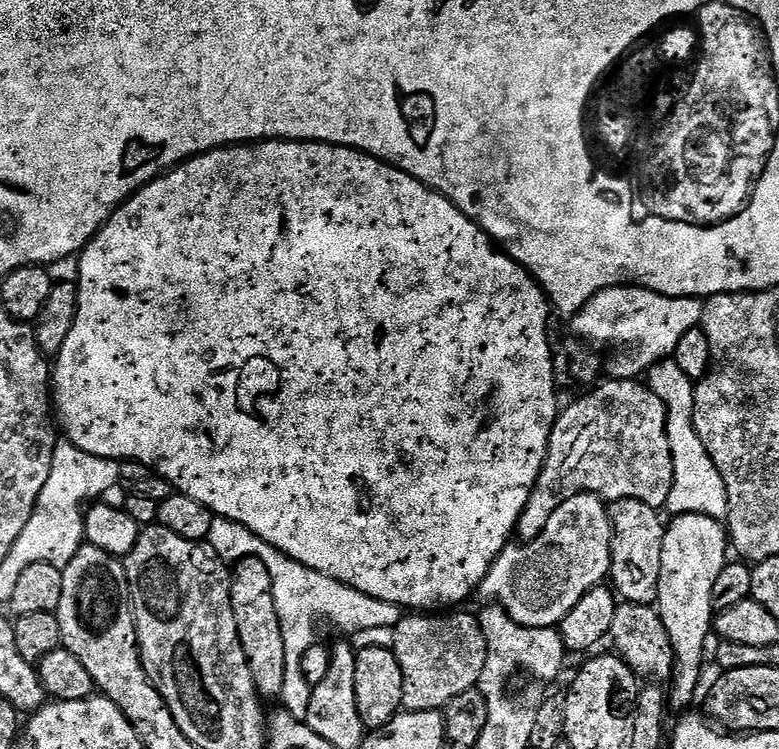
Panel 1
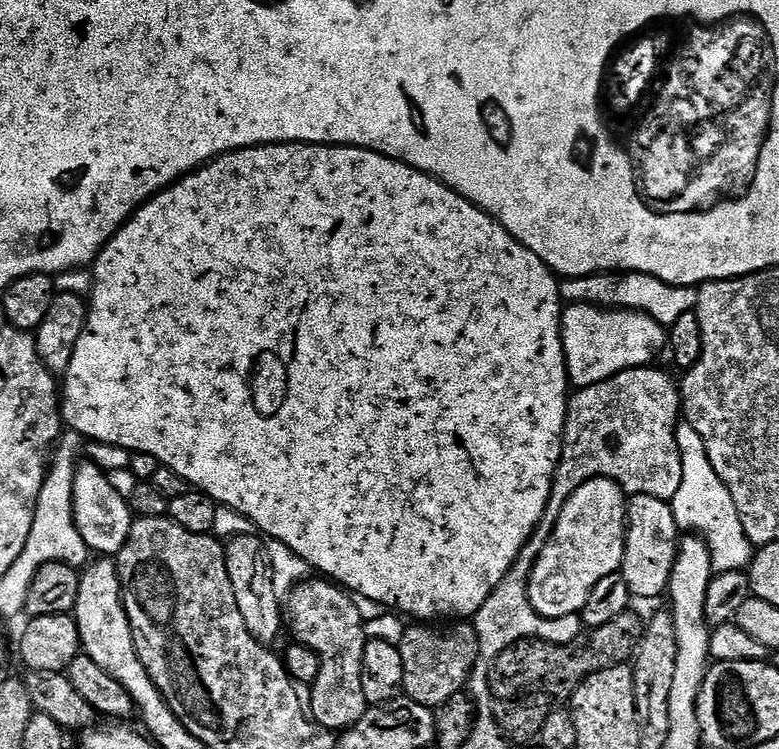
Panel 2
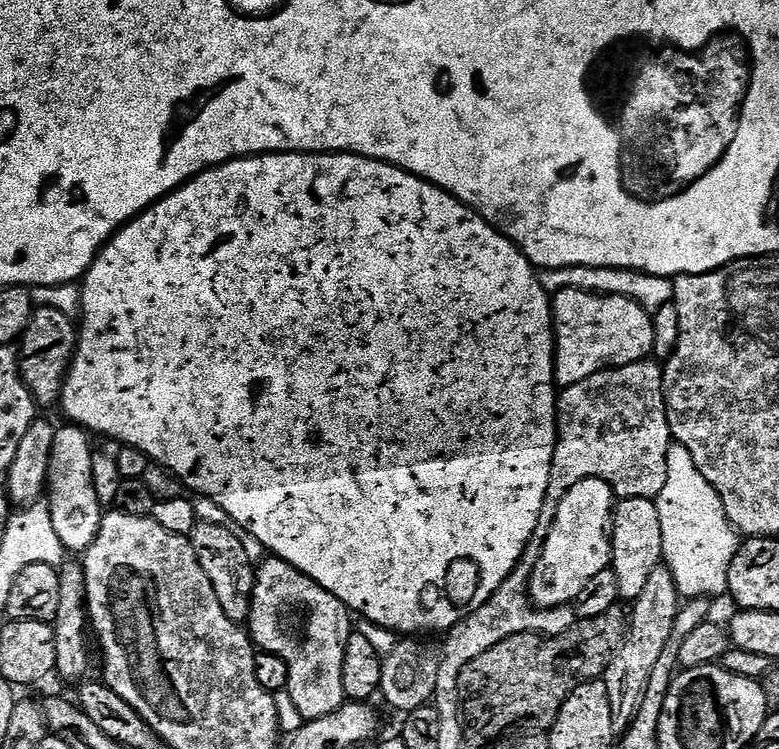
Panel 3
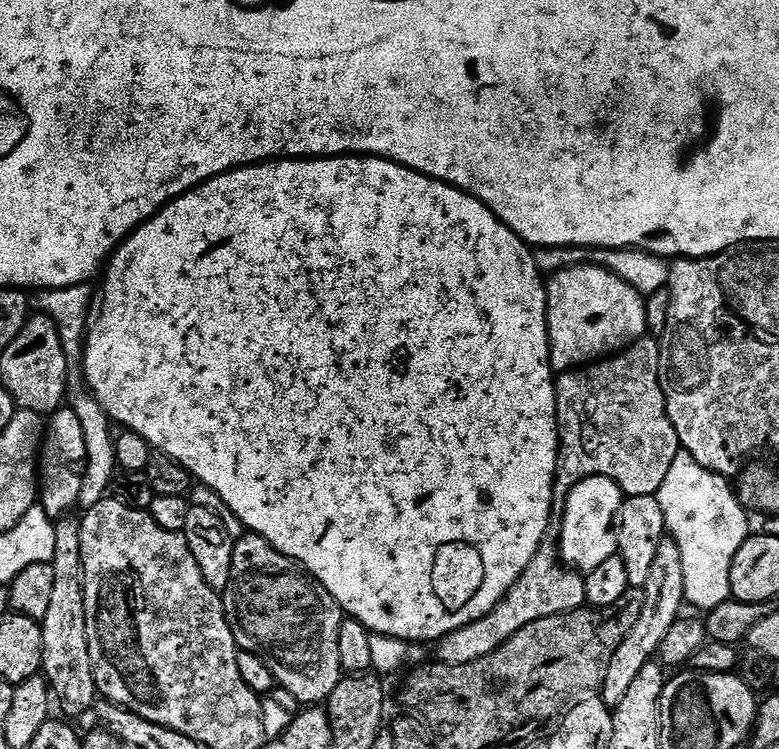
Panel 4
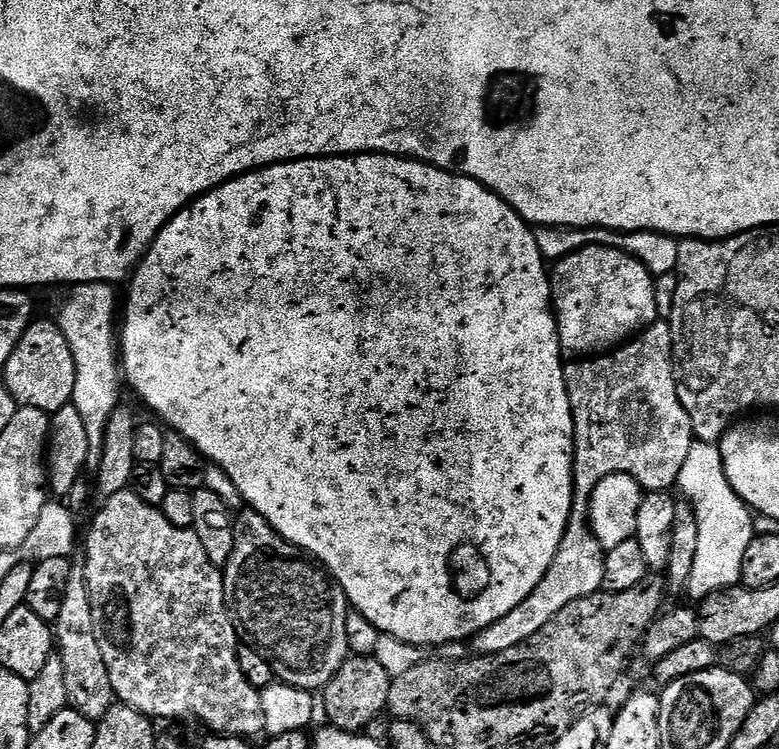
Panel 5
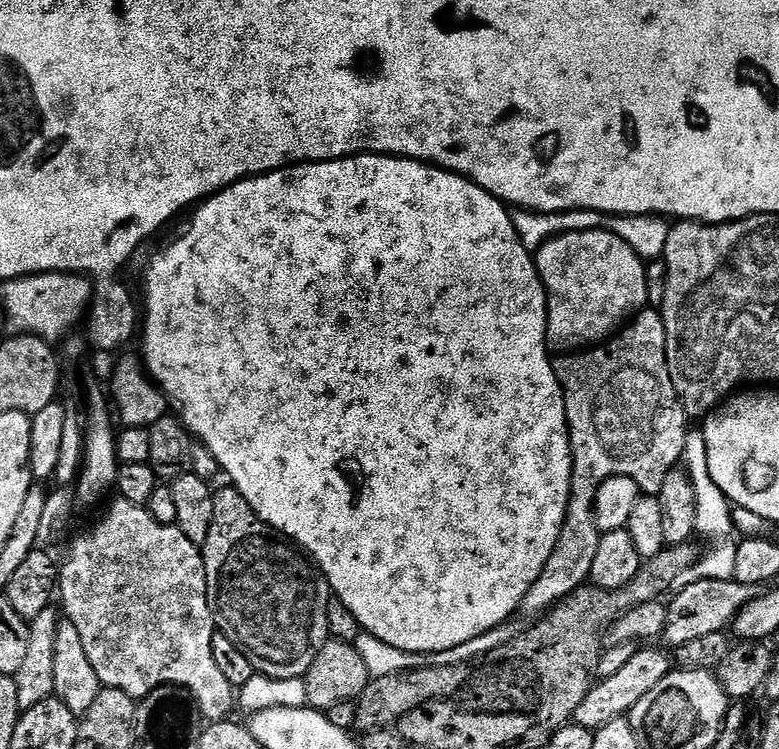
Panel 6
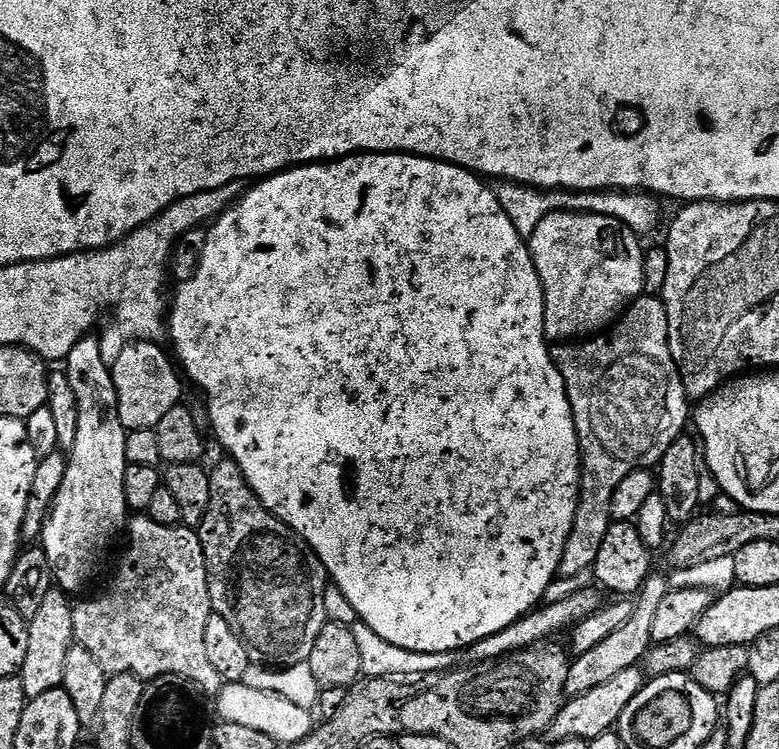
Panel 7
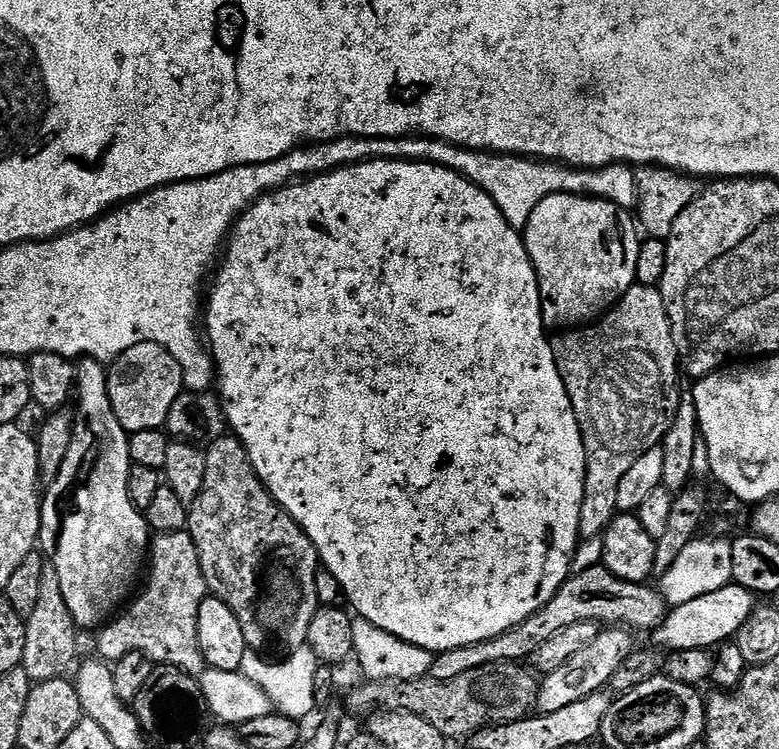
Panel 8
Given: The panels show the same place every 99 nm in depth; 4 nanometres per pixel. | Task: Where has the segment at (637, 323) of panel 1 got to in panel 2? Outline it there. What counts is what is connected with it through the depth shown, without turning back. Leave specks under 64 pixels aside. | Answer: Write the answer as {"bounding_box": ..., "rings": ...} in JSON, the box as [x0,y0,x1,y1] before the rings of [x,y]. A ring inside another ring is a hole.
{"bounding_box":[562,272,696,326],"rings":[[[625,272],[623,274],[597,274],[568,278],[562,284],[562,296],[568,302],[595,302],[610,308],[630,308],[647,312],[665,326],[671,326],[682,318],[682,314],[693,311],[696,307],[696,288],[677,288],[675,284],[647,276],[642,272]]]}

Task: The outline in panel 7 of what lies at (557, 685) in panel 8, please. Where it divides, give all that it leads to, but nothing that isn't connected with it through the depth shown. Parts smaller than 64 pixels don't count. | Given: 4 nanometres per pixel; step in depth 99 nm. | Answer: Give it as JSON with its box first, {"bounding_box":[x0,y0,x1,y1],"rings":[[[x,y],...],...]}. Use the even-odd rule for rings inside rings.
{"bounding_box":[567,574,672,696],"rings":[[[662,574],[649,575],[647,582],[641,588],[637,601],[635,601],[630,620],[622,627],[610,634],[605,642],[600,642],[594,649],[581,653],[571,663],[570,675],[567,682],[567,689],[572,696],[581,696],[592,689],[596,689],[610,678],[617,677],[623,670],[637,667],[646,657],[649,649],[653,646],[652,639],[654,617],[662,604],[662,598],[672,589],[671,582]]]}

